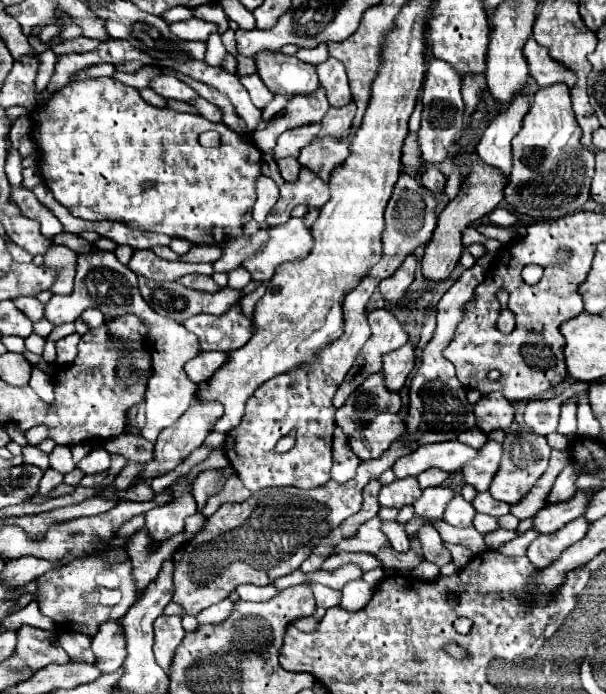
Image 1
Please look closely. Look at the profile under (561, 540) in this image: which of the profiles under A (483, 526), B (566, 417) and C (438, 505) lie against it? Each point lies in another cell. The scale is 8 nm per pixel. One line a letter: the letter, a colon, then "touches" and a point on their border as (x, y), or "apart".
A: apart
B: apart
C: apart

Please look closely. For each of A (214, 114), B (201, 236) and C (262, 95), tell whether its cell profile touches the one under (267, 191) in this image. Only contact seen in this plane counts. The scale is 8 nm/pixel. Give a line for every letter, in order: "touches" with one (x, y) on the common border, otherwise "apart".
A: apart
B: touches (255, 192)
C: apart

